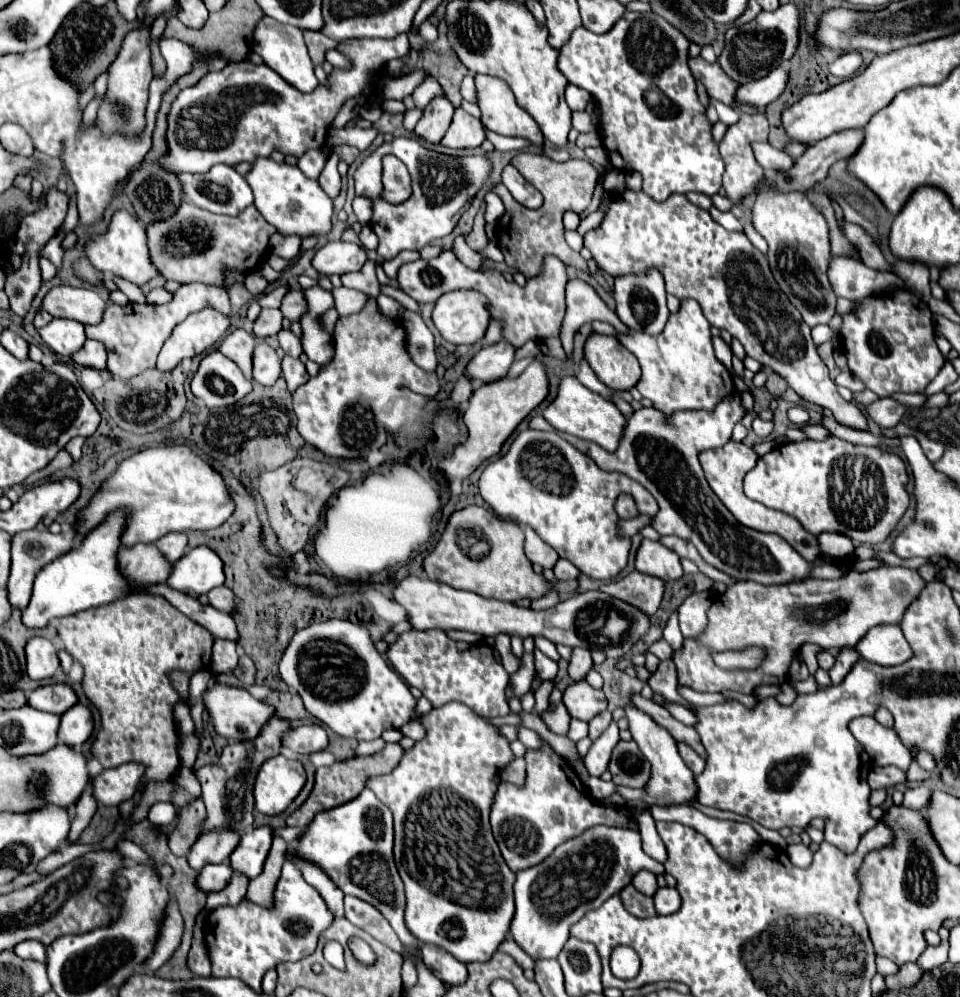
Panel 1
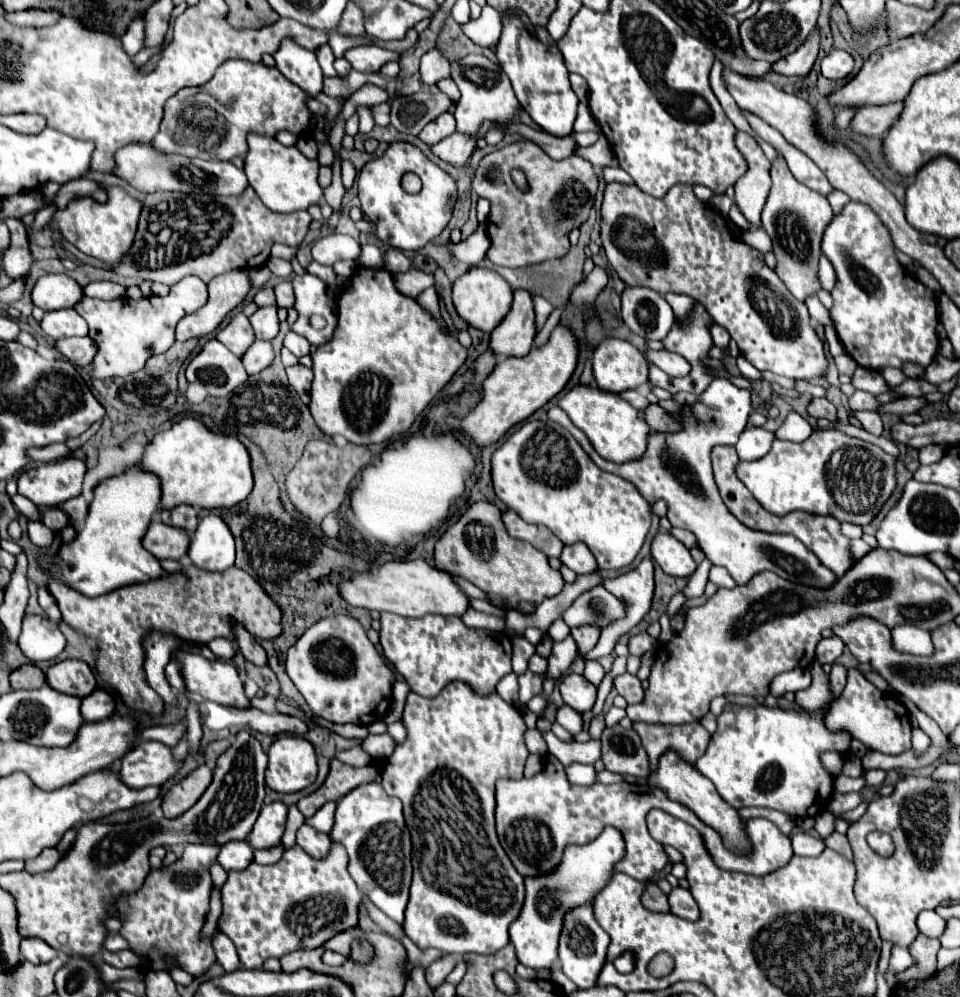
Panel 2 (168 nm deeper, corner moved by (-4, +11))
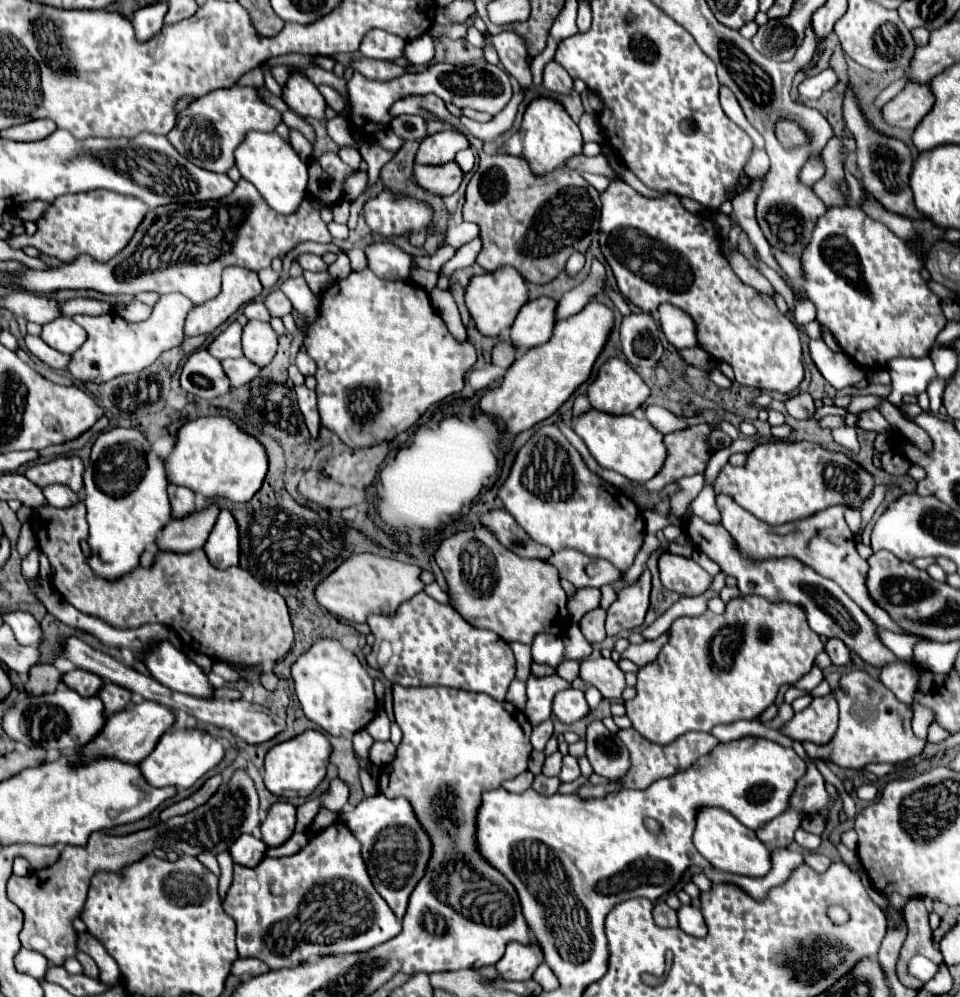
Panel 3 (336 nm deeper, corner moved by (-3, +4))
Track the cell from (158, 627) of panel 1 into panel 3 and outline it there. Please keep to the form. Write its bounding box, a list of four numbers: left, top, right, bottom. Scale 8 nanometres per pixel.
[29,500,293,666]

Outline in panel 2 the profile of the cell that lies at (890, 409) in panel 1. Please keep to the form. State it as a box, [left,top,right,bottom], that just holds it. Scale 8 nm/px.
[850,391,884,411]

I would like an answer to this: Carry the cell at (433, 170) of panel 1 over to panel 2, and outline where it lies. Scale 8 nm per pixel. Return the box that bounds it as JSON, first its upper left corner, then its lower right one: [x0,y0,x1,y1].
[358,141,456,251]

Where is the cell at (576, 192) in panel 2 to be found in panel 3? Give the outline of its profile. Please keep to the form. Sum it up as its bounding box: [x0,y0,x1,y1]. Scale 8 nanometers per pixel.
[463,152,599,282]

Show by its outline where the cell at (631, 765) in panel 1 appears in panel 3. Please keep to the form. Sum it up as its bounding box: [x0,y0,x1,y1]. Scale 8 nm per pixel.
[585,720,629,780]

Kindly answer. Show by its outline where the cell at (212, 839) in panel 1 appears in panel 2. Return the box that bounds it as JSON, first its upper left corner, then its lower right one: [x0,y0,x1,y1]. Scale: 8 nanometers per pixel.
[116,843,218,977]

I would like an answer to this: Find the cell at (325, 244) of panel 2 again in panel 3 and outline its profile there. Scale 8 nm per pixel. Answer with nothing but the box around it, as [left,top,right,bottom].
[297,254,327,272]

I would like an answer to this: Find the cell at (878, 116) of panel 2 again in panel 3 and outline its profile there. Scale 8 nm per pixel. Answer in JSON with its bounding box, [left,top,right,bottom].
[883,82,935,130]

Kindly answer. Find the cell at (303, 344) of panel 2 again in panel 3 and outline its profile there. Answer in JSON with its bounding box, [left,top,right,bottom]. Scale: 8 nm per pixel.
[295,352,317,376]

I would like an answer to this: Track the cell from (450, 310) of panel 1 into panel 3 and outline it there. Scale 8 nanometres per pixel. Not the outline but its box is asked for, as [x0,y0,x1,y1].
[465,266,529,336]

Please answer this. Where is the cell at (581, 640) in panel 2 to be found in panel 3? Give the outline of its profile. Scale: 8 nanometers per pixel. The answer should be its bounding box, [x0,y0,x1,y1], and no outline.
[579,608,605,644]

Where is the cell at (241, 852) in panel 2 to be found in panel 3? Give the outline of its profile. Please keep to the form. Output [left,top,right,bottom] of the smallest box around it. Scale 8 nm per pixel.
[231,834,269,868]

